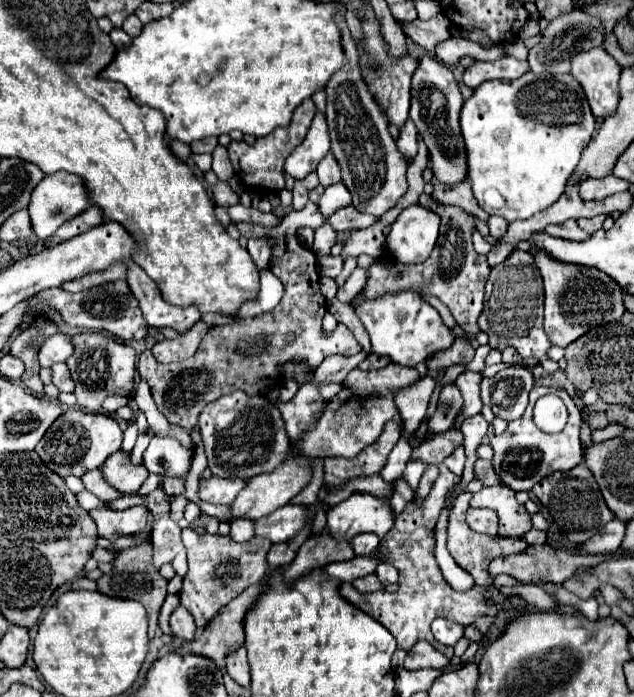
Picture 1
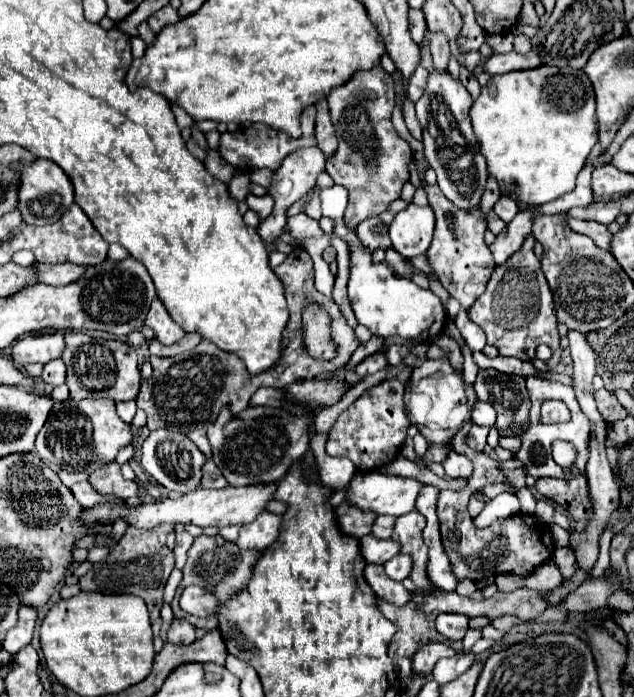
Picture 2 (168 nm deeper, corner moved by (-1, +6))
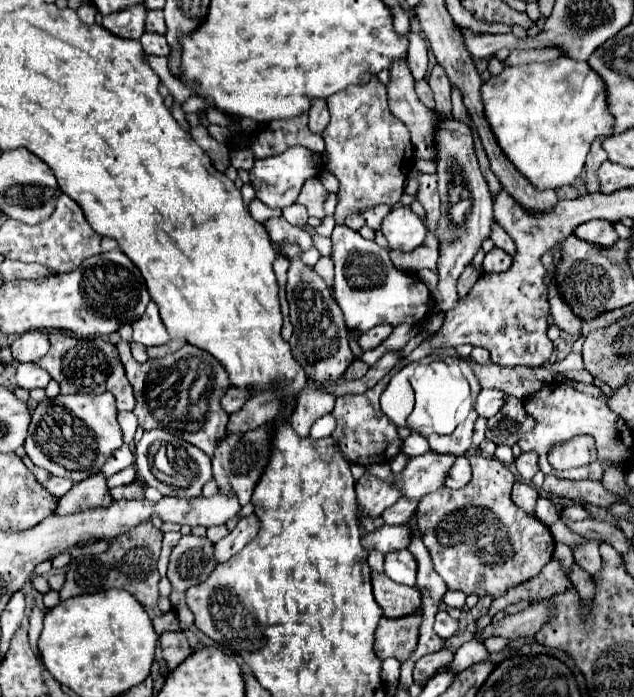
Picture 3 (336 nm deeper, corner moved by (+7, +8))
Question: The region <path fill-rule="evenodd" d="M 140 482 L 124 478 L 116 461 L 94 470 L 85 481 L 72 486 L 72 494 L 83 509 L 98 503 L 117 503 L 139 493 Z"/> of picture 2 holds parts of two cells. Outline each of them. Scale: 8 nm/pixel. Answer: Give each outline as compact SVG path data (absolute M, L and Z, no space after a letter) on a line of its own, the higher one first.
M116 461L97 468L89 476L86 476L86 481L97 492L115 494L115 497L120 497L121 500L128 499L139 493L140 482L135 479L124 478L121 465L118 465Z
M86 480L74 484L72 486L72 494L74 494L83 509L96 506L98 503L117 503L122 501L120 497L115 497L115 494L97 492Z

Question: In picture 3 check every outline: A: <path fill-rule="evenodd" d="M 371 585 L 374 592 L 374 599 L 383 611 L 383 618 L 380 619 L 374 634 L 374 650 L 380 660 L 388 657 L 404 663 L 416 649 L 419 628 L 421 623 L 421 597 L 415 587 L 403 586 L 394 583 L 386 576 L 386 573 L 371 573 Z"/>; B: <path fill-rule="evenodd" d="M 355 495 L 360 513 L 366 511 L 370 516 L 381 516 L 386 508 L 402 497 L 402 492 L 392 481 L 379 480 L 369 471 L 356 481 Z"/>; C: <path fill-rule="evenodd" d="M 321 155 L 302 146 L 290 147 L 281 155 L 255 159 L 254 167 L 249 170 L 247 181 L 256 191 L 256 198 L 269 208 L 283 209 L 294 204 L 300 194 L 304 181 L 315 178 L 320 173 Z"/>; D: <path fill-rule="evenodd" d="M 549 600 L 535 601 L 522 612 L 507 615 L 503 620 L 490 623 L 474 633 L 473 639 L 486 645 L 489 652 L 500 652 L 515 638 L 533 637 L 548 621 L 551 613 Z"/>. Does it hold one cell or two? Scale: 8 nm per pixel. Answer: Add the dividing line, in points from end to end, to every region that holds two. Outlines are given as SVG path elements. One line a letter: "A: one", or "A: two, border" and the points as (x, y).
A: two, border (420, 611), (414, 611), (397, 618), (383, 617)
B: one
C: one
D: two, border (511, 640), (502, 636), (491, 636), (482, 642)

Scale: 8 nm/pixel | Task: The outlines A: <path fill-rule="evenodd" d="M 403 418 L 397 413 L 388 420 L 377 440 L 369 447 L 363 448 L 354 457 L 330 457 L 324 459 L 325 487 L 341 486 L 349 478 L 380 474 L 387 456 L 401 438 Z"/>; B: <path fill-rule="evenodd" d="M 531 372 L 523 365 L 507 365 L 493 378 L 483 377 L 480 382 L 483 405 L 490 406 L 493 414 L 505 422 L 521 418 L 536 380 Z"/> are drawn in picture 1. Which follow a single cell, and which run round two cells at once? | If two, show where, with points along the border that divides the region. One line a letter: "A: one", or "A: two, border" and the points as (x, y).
A: one
B: one

